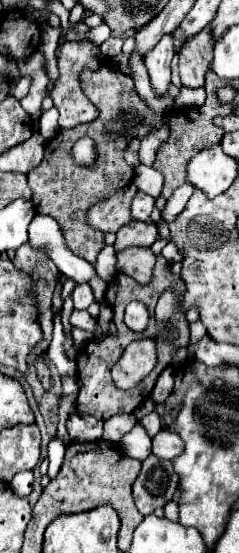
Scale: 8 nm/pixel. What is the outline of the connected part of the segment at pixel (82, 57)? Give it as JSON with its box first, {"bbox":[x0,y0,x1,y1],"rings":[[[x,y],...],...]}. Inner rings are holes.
{"bbox":[51,42,103,127],"rings":[[[65,42],[62,48],[57,48],[55,54],[59,59],[59,69],[61,75],[55,83],[55,89],[51,91],[51,99],[59,111],[59,127],[75,127],[79,123],[93,121],[97,117],[97,109],[93,103],[87,99],[87,95],[81,89],[81,71],[85,68],[97,67],[103,61],[103,55],[97,47],[87,45],[88,42]]]}

